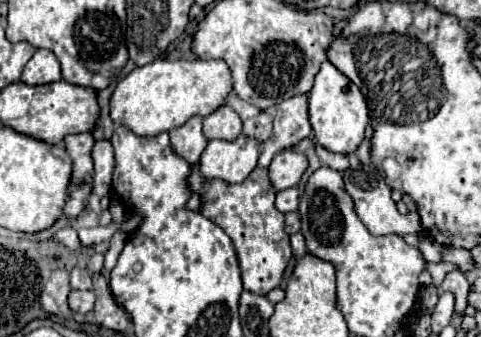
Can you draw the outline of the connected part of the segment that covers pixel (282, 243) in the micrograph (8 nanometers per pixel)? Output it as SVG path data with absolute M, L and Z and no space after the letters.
M193 164L187 184L191 192L201 192L201 214L231 238L239 256L239 268L243 270L243 286L255 294L267 294L277 288L291 258L291 246L285 232L285 218L275 208L277 192L271 186L267 168L257 166L241 184L227 184L203 178L199 164Z

